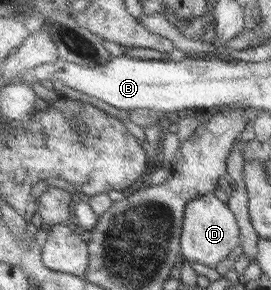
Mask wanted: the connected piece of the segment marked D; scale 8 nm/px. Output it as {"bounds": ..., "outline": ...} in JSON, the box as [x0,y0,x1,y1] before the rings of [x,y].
{"bounds":[181,193,242,268],"outline":[[[214,193],[193,199],[185,209],[185,221],[181,235],[183,262],[193,261],[215,268],[220,261],[224,261],[232,253],[236,245],[241,245],[240,236],[242,236],[240,225],[227,202],[220,201],[218,195]]]}

